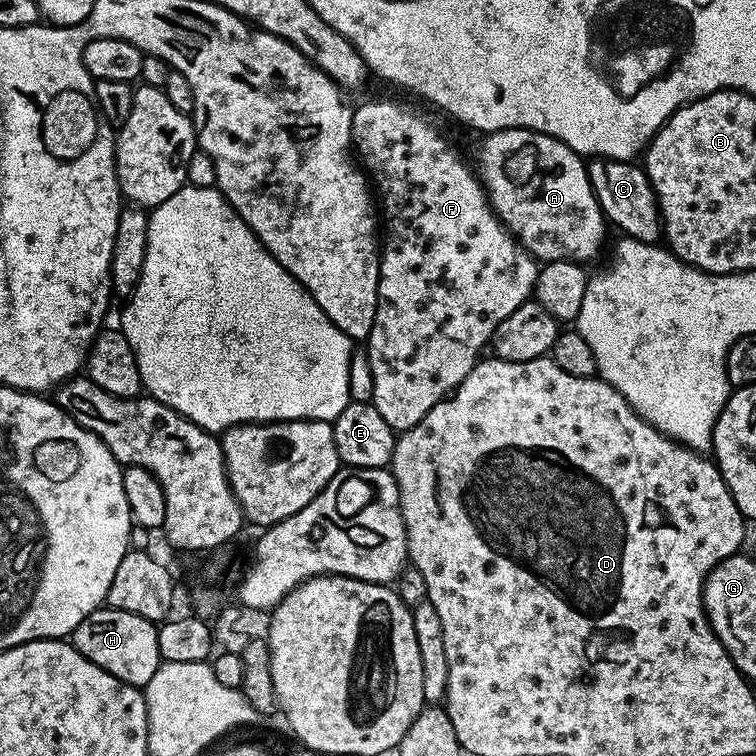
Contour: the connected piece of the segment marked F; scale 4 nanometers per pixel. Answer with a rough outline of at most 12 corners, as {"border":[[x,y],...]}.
{"border":[[355,105],[382,216],[370,402],[410,430],[538,261],[424,116]]}

